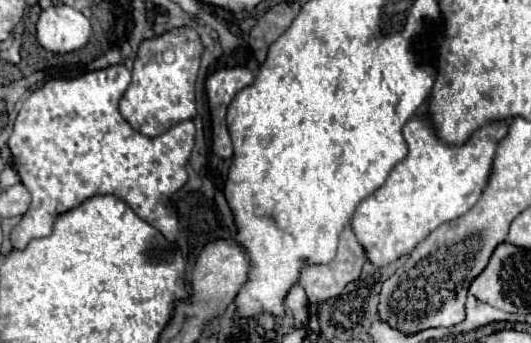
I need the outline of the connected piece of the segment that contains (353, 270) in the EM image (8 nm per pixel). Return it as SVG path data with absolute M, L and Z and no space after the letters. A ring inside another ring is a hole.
M347 225L339 237L339 249L337 249L337 257L327 263L327 265L307 265L303 267L303 273L301 273L301 287L305 287L305 293L309 297L309 301L315 301L315 303L325 303L327 299L333 299L337 297L347 283L351 283L353 279L359 277L361 273L361 267L365 263L365 253L357 241L357 237L353 235L351 227Z

